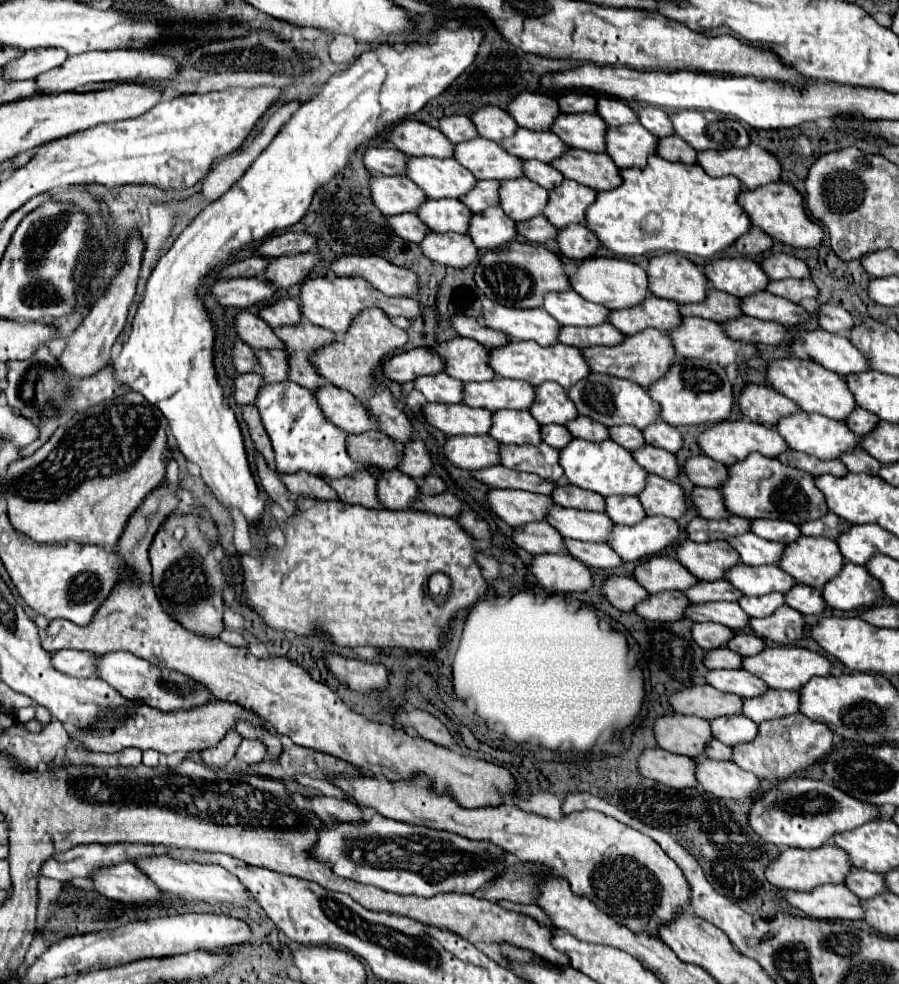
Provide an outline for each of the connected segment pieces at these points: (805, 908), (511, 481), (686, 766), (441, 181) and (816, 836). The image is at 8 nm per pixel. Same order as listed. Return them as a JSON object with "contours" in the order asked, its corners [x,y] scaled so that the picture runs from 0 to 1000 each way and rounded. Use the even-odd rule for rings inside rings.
{"contours":[[[[939,898],[910,900],[903,907],[870,904],[872,913],[901,933],[912,935],[959,935],[959,915],[950,913]]],[[[556,472],[527,480],[527,486],[536,488],[538,492],[547,496],[578,496],[578,498],[587,498],[596,502],[614,502],[614,498],[618,496],[616,490],[607,490],[605,486],[598,486],[596,482],[574,480]]],[[[736,760],[716,762],[712,772],[712,787],[745,801],[779,801],[774,793],[772,770],[745,766]]],[[[456,161],[454,163],[454,181],[458,181],[476,201],[514,201],[529,189],[527,177],[516,169],[509,169],[505,161]]],[[[888,789],[870,793],[861,803],[843,809],[832,831],[839,846],[852,856],[881,862],[912,862],[923,858],[928,848],[950,843],[968,833],[979,833],[981,827],[977,819],[963,817],[925,797]]]]}

